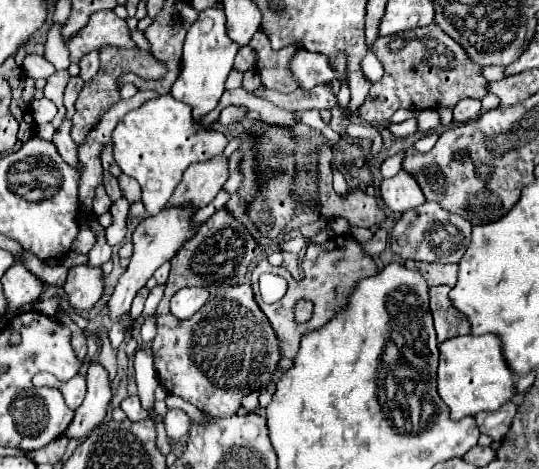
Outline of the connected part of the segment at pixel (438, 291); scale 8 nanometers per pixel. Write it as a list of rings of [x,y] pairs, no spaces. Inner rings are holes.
[[[446,285],[430,289],[430,311],[434,317],[434,329],[440,343],[456,335],[470,333],[470,323],[466,321],[466,317],[462,317],[462,313],[458,313],[458,309],[454,309],[448,297],[450,289],[452,287]]]

